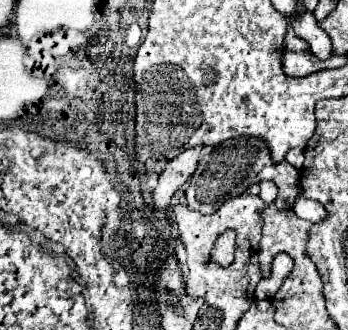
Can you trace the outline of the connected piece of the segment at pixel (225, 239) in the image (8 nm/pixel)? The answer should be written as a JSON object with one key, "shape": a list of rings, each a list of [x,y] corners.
{"shape":[[[226,231],[224,235],[220,235],[220,239],[216,241],[216,245],[212,249],[212,257],[222,267],[226,267],[226,265],[230,265],[230,261],[234,261],[234,231]]]}

